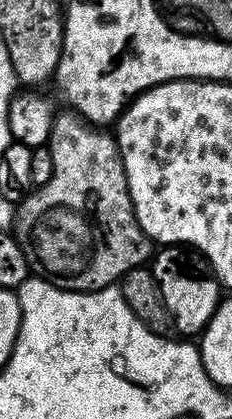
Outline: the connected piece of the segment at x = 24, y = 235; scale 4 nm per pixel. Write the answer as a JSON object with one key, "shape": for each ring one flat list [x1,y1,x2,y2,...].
{"shape":[[55,123,50,126,50,140,48,150,50,149,50,173,51,177,37,187,31,188,30,192,22,198,16,209,16,240,18,246,24,251,26,262,30,264,31,274,35,277,42,277,48,283,52,283,61,289,71,289,73,293,88,293,95,289,109,289,115,283,121,282,122,276,128,271,145,266,150,257,150,248,152,242,148,235,140,227,140,223,134,214,132,199,128,191,128,179,124,175,124,163,118,150,118,143,115,134,110,131,103,131,89,123,78,123,82,125,61,125]]}

